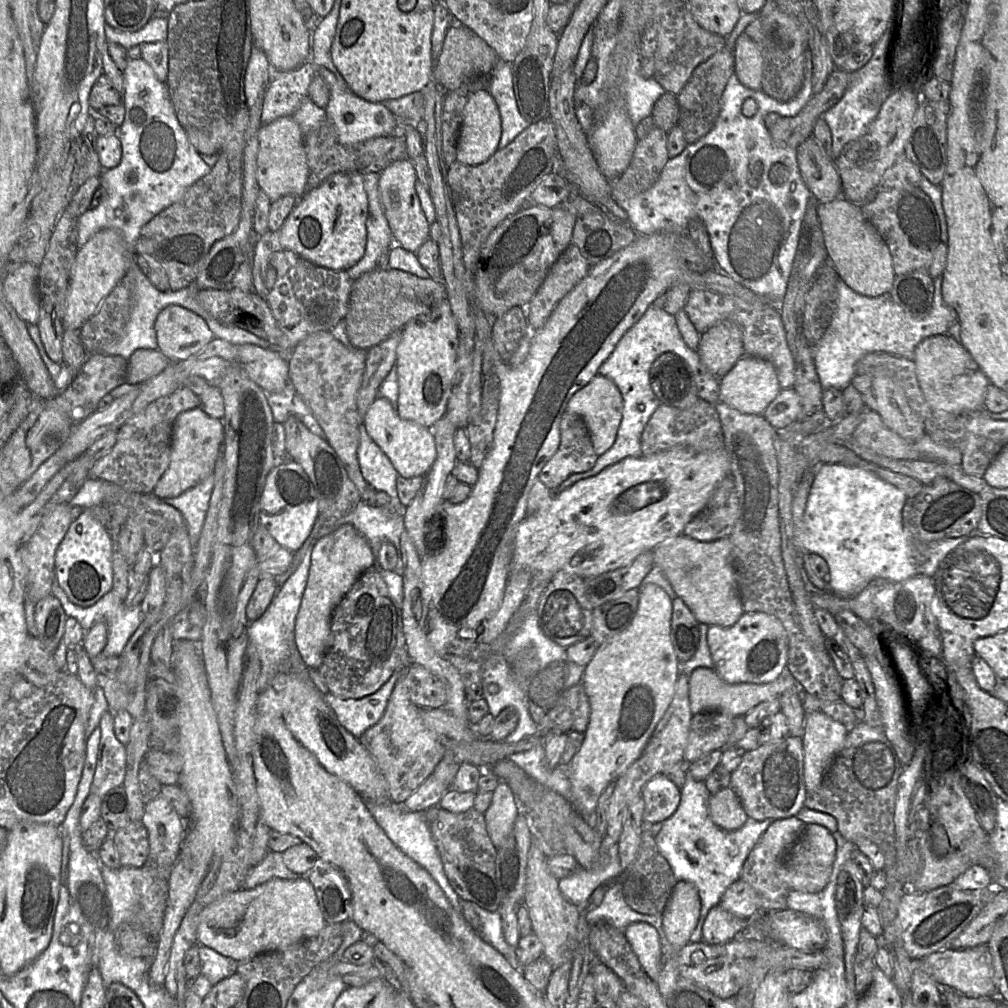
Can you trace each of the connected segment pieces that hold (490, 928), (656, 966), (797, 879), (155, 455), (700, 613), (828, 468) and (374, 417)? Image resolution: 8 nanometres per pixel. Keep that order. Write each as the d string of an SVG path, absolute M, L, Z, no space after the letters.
M472 905L480 918L481 926L476 930L481 938L501 953L508 963L517 970L522 970L518 960L516 949L510 946L505 938L502 929L502 917L499 912L490 912L478 905Z
M636 922L623 930L639 963L648 977L656 982L661 969L661 942L657 930L645 922Z
M806 824L804 831L787 851L778 869L778 878L790 891L817 893L827 885L835 860L836 842L832 834L821 825Z
M185 386L152 402L118 428L116 444L94 464L89 478L106 480L129 491L153 492L169 465L172 430L176 418L182 412L199 405L199 396Z
M681 534L656 547L653 559L699 623L729 627L744 614L729 537L701 542Z
M823 464L818 468L804 513L800 549L807 553L815 553L827 562L828 586L831 592L841 598L851 599L876 579L901 582L917 575L933 577L940 563L951 551L969 538L982 535L977 530L966 536L932 542L925 551L918 551L902 520L902 510L907 500L908 497L903 490L883 481L870 470L843 464Z
M378 395L367 409L364 425L368 435L404 478L426 475L436 458L435 439L430 428L402 419L391 402Z

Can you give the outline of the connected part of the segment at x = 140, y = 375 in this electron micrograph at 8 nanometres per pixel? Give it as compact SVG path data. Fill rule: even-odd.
M137 349L128 360L126 380L141 384L162 372L171 362L159 349Z

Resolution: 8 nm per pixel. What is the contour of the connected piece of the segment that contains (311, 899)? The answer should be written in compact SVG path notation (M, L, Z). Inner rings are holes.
M272 879L251 889L228 893L204 908L197 943L236 962L283 950L322 931L326 922L312 884L307 879Z

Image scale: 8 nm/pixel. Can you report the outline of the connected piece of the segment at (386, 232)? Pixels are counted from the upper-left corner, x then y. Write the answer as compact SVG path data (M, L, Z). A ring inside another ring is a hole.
M365 172L362 174L368 197L367 243L363 257L347 270L353 280L375 269L381 255L390 250L395 242L380 201L380 172Z

